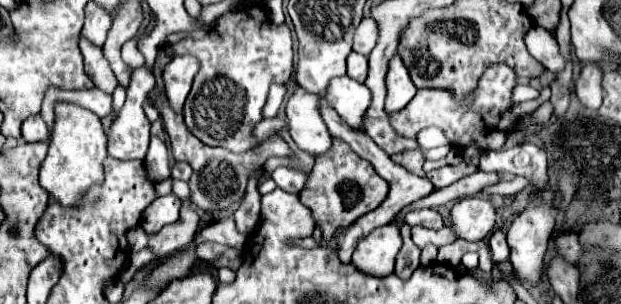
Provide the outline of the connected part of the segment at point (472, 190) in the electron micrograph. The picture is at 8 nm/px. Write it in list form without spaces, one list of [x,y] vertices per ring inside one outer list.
[[[476,170],[474,174],[466,176],[466,178],[460,178],[458,182],[454,182],[452,186],[446,186],[442,190],[434,190],[430,196],[414,202],[410,208],[404,208],[398,218],[402,220],[404,214],[408,210],[414,210],[414,208],[434,208],[434,206],[440,206],[440,204],[448,204],[448,202],[454,202],[454,200],[462,200],[466,196],[476,196],[482,192],[482,188],[486,186],[492,186],[492,184],[498,184],[502,180],[500,174],[496,172],[482,172],[482,170]]]

